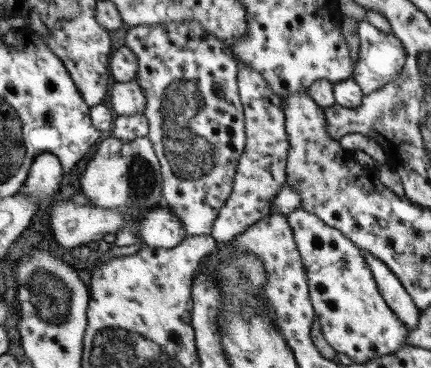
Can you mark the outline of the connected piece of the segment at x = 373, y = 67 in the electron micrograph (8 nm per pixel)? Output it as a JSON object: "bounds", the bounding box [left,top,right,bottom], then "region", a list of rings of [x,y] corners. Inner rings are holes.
{"bounds":[353,19,405,95],"region":[[[367,19],[358,24],[361,50],[353,78],[367,95],[382,89],[400,73],[405,62],[405,49],[392,32],[380,31]]]}

